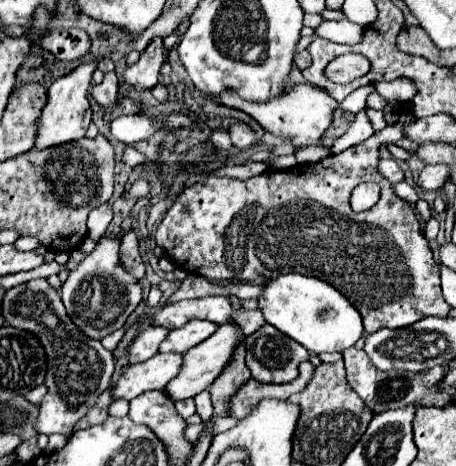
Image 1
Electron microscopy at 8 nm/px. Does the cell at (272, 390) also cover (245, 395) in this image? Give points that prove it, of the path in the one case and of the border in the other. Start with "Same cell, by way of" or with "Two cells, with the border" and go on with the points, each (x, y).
Same cell, by way of (258, 392)

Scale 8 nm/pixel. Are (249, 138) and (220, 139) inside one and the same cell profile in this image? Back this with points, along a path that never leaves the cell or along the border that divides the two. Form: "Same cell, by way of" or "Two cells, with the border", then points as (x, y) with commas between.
Two cells, with the border (225, 127), (228, 131), (228, 134), (230, 135), (230, 140), (232, 141), (234, 150)

